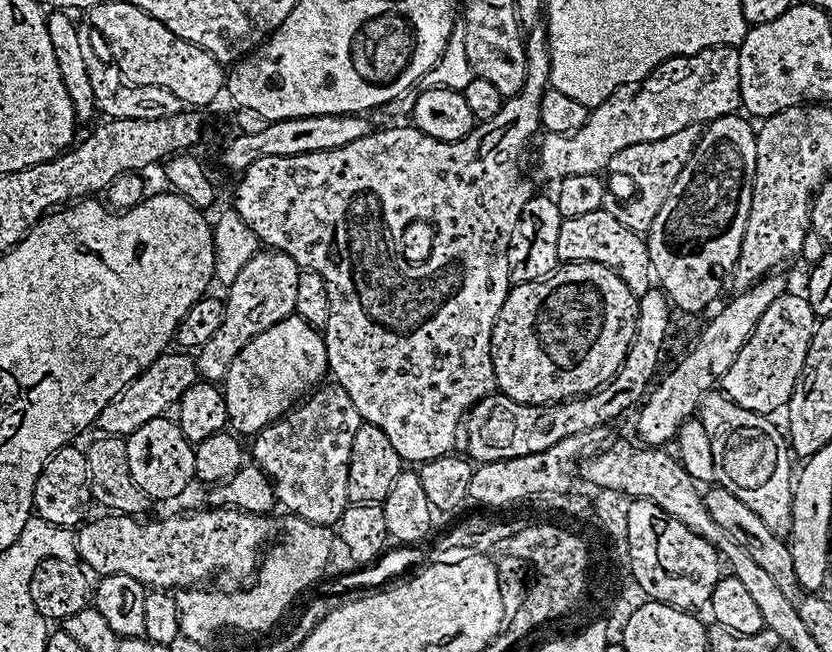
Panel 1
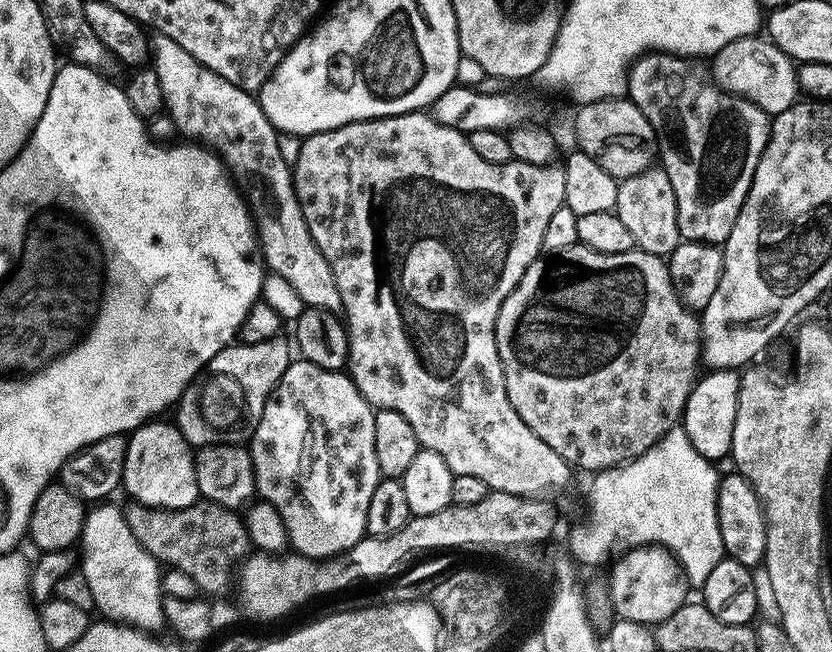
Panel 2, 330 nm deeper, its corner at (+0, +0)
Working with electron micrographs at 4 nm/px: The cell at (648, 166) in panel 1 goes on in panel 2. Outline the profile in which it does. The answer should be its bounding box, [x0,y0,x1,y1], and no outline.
[614,166,682,258]

